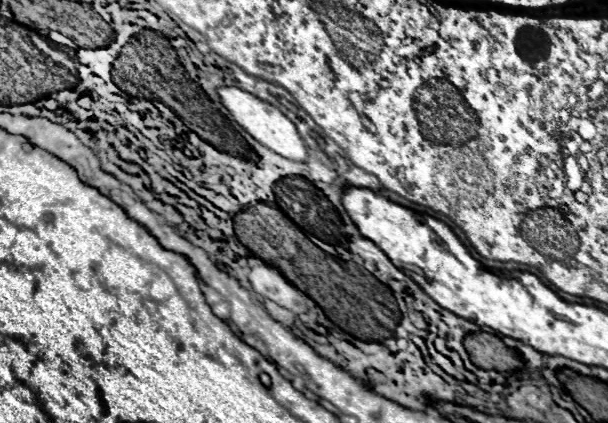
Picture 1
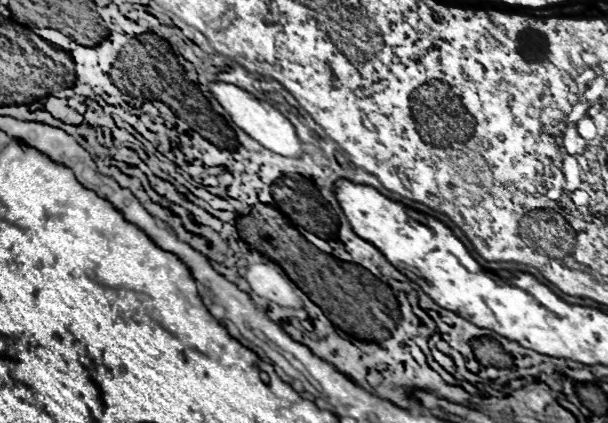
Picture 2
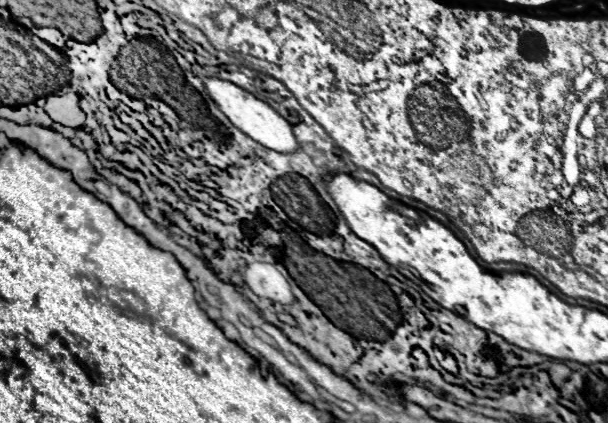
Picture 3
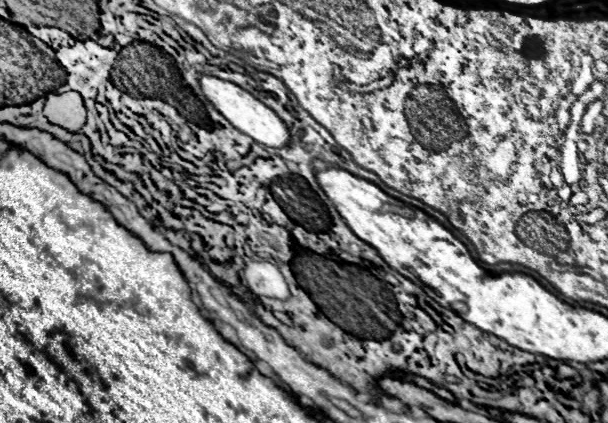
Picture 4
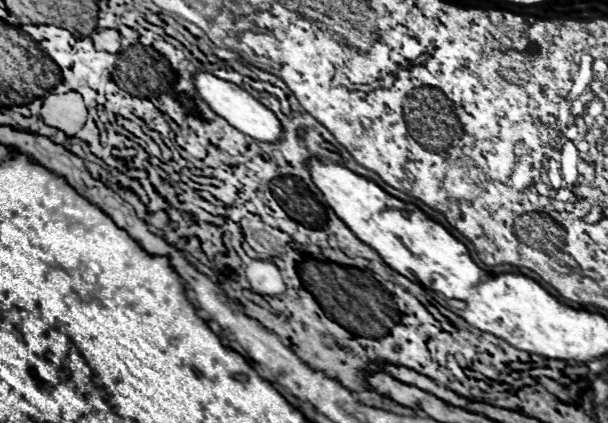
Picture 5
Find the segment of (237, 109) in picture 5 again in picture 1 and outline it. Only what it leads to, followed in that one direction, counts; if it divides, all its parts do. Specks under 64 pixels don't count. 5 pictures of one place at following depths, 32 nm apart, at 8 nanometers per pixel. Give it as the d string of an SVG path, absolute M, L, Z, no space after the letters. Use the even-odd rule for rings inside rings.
M220 88L218 90L224 106L228 108L228 112L234 116L234 120L250 134L254 136L260 144L264 144L266 148L278 152L284 158L296 160L296 162L304 162L308 158L308 148L302 140L302 136L298 134L296 126L292 124L292 120L288 120L288 116L284 116L276 106L262 102L260 98L240 90L240 88Z

